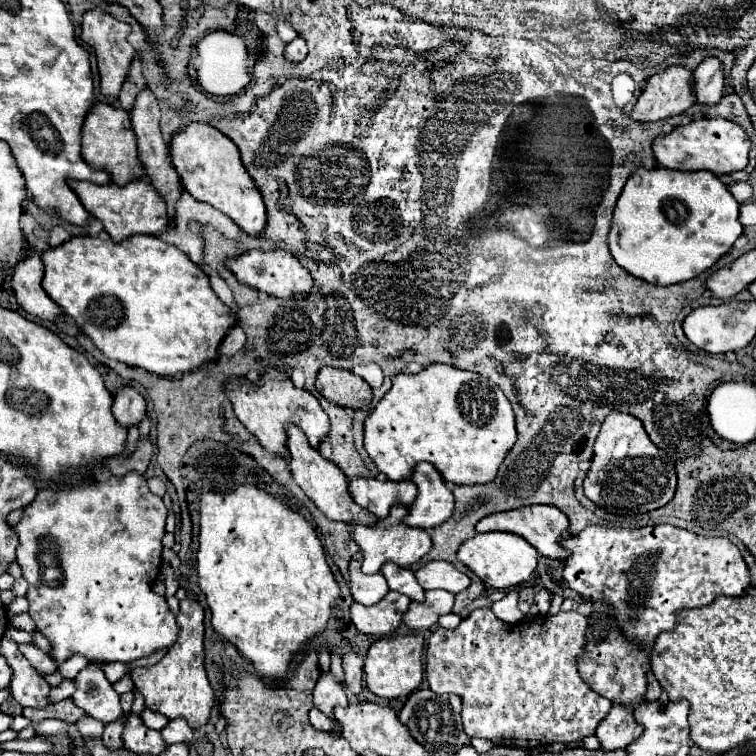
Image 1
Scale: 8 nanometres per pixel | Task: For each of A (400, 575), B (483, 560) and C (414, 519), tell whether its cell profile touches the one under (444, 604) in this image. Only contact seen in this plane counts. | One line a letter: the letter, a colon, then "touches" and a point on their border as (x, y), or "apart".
A: touches (420, 602)
B: apart
C: apart

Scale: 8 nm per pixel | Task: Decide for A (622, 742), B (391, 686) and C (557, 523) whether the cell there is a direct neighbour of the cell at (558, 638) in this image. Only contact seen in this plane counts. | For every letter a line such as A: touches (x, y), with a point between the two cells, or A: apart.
A: touches (603, 719)
B: touches (423, 660)
C: apart

